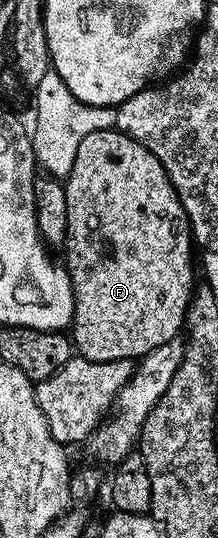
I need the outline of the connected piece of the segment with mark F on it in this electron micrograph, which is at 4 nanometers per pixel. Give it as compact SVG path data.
M104 129L91 131L83 143L79 143L79 151L75 151L75 163L68 177L63 181L67 195L67 235L63 252L63 265L69 272L70 283L74 293L74 317L71 324L71 340L76 352L88 361L133 361L146 357L155 347L163 347L170 339L178 336L186 328L185 315L189 312L189 302L193 300L195 280L193 281L193 249L195 242L189 228L189 217L183 211L181 200L177 198L175 187L169 181L167 171L147 147L143 147L136 139L127 136L120 129Z

